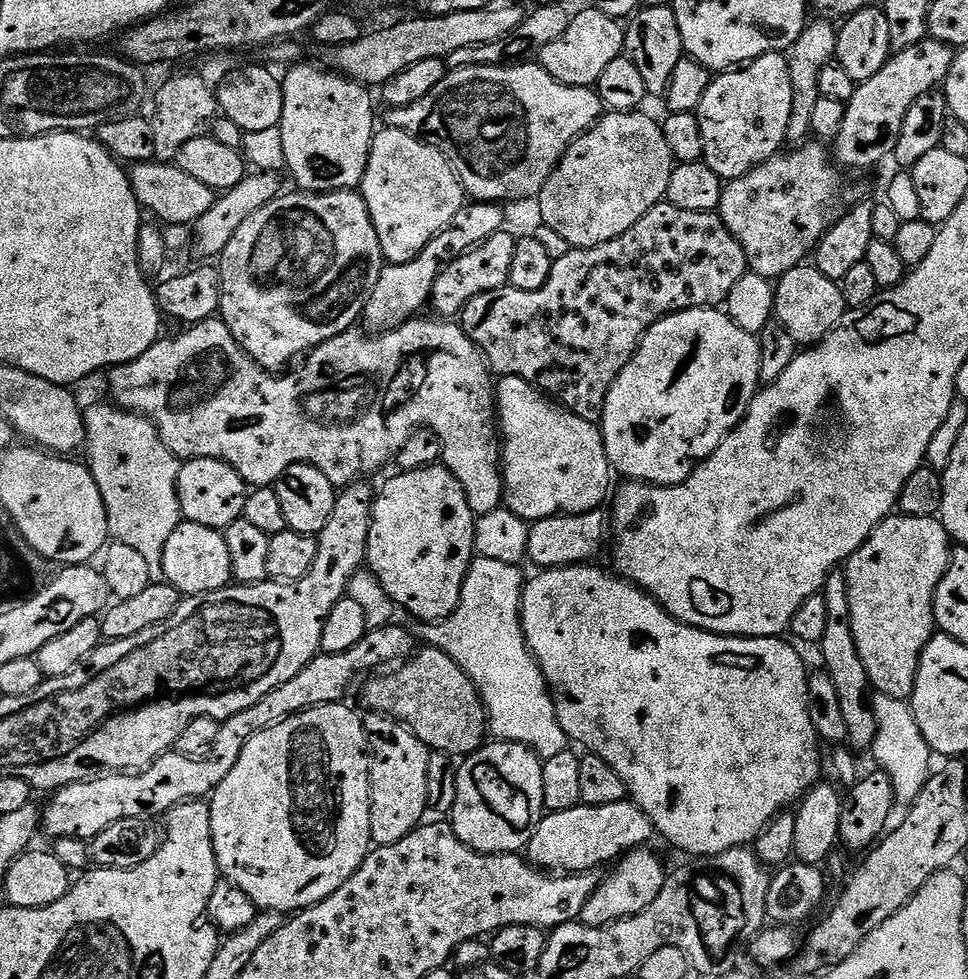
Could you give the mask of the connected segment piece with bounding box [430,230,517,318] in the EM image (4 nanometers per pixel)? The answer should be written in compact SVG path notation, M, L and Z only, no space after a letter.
M501 230L490 234L486 242L479 248L471 248L466 254L456 256L438 274L438 282L434 282L430 308L440 318L456 318L463 312L470 298L478 298L478 294L486 294L490 290L498 290L508 284L510 265L514 259L517 237L511 236L508 230Z

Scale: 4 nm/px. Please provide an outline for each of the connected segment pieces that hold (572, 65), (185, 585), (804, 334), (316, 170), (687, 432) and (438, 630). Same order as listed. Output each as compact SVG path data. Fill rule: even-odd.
M585 7L585 12L575 13L570 26L566 26L566 34L550 42L546 50L542 50L538 57L541 68L550 74L560 84L571 88L592 88L602 78L602 70L614 62L624 52L625 25L614 18L606 18L596 8Z
M182 522L170 534L170 542L166 542L162 554L164 580L173 584L184 596L197 596L207 592L216 592L219 588L227 588L233 583L230 566L230 549L226 546L223 531L210 526L198 526Z
M801 266L790 270L775 281L776 310L775 319L779 320L786 330L790 330L790 338L794 338L797 346L811 346L825 340L840 325L840 319L846 311L842 290L837 281L826 278L815 266Z
M297 62L282 76L285 105L279 130L282 146L286 150L286 172L296 179L295 187L302 192L346 192L359 189L364 180L372 149L372 137L378 131L376 112L372 109L372 96L367 87L339 72L315 68L312 64Z
M716 306L702 308L687 308L684 312L674 312L670 316L659 320L652 328L644 333L639 348L632 355L632 361L616 376L612 389L608 391L608 397L604 403L604 419L602 431L604 434L604 449L606 458L612 466L613 473L624 475L623 479L628 482L642 484L661 484L668 488L671 484L681 484L702 461L730 435L742 422L742 418L748 413L750 402L756 396L760 383L760 342L753 333L742 330L728 316L727 311Z
M490 558L473 559L468 567L466 582L462 586L462 594L454 614L444 620L429 623L427 643L450 654L458 666L474 682L484 703L484 713L488 716L488 732L497 741L505 744L521 744L540 757L541 761L554 758L554 754L562 754L569 747L570 741L562 730L556 713L556 703L538 666L538 662L528 649L524 631L520 625L520 603L524 597L526 576L520 573L521 569L514 564L497 562Z

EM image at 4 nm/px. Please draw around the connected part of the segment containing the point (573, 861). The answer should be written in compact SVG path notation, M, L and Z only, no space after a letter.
M631 799L610 806L581 806L547 813L530 838L526 856L535 867L545 872L585 872L591 868L599 869L600 864L611 865L624 853L647 845L651 836L654 836L654 829L650 818L646 818Z

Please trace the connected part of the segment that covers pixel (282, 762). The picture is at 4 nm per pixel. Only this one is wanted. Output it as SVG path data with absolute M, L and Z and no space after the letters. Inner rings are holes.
M337 702L323 704L317 708L308 708L280 724L262 730L262 734L254 734L254 738L250 738L250 742L246 742L246 750L242 750L242 754L238 754L238 763L234 766L234 770L230 770L230 774L226 774L226 778L222 778L222 782L210 797L208 804L210 834L221 877L234 882L234 886L238 886L238 890L242 890L242 894L246 894L246 898L250 898L250 902L254 902L257 909L265 912L295 914L306 908L314 907L318 902L330 898L330 894L334 894L334 890L341 888L360 869L362 862L374 847L370 830L372 787L368 773L369 735L364 729L361 713L356 713L354 709L347 708L346 705L347 703Z

